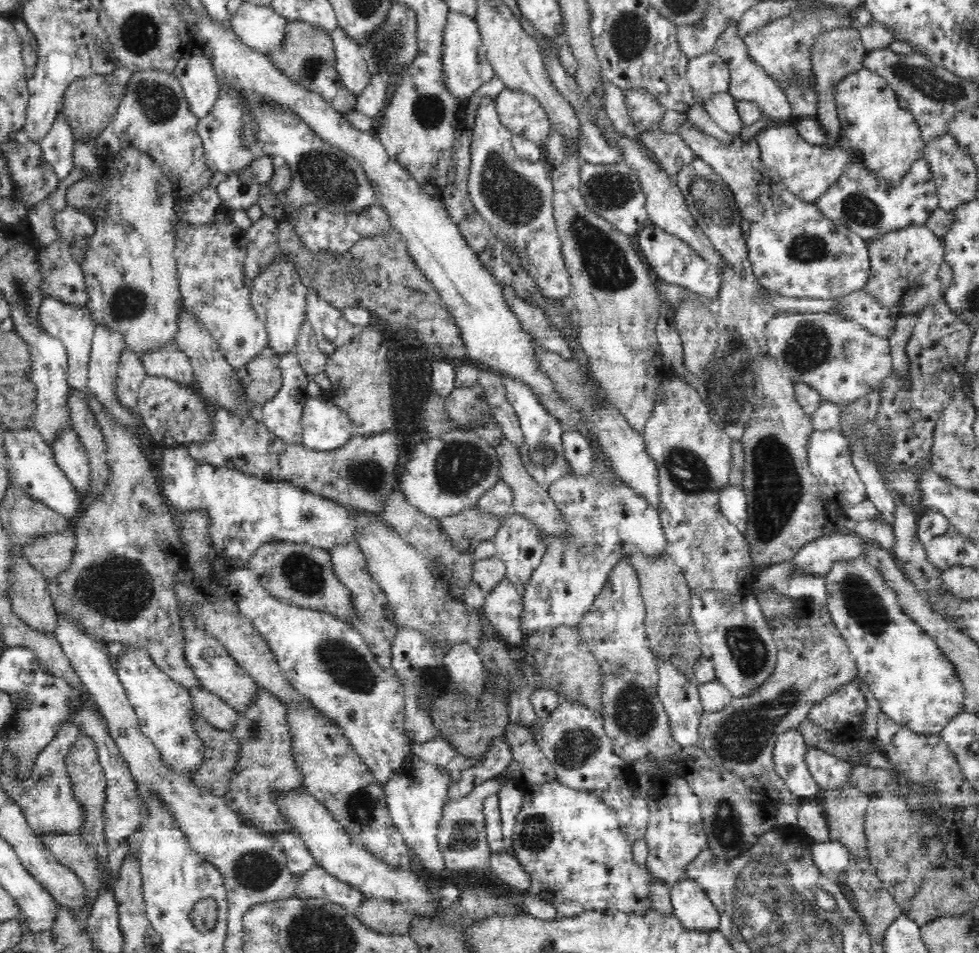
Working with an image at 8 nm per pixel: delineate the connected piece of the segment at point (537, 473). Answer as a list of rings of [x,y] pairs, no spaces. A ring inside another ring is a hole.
[[[506,378],[503,379],[503,386],[506,388],[509,404],[514,408],[519,418],[520,429],[524,434],[524,446],[518,449],[522,464],[528,474],[548,490],[548,487],[558,478],[568,476],[573,472],[564,453],[562,425],[556,417],[546,411],[546,407],[542,406],[528,385]]]

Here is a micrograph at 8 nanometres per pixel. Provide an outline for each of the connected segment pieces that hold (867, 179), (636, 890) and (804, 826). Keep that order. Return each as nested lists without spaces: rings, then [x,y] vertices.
[[[859,154],[852,156],[848,169],[815,203],[822,214],[836,226],[844,225],[864,240],[877,237],[893,230],[909,226],[925,225],[928,217],[939,209],[937,186],[932,178],[931,167],[926,157],[919,158],[908,174],[898,182],[898,186],[889,186],[889,182],[880,182],[875,174],[862,163]]]
[[[561,782],[526,783],[520,812],[516,815],[510,842],[515,858],[524,866],[532,879],[532,888],[523,892],[525,897],[538,897],[550,901],[559,918],[574,917],[596,910],[618,910],[626,914],[644,915],[652,907],[650,884],[658,878],[650,874],[648,866],[634,863],[633,844],[619,829],[615,812],[592,790],[574,790]]]
[[[813,800],[802,801],[795,811],[797,826],[807,837],[815,844],[829,841],[829,828],[822,805]]]

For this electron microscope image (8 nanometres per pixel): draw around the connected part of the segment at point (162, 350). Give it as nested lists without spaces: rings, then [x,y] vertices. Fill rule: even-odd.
[[[175,340],[142,353],[139,357],[146,368],[146,375],[170,378],[174,382],[186,385],[187,388],[196,387],[190,360],[179,349]]]

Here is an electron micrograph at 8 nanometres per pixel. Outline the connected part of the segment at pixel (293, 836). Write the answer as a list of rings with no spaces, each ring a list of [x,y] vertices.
[[[282,830],[282,832],[263,832],[270,839],[274,839],[283,848],[287,857],[287,865],[292,875],[299,879],[306,872],[316,866],[313,855],[309,852],[304,839],[297,830]]]

